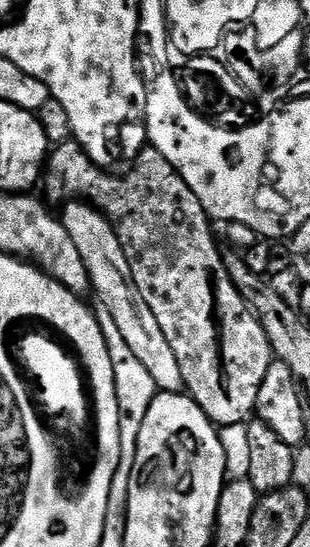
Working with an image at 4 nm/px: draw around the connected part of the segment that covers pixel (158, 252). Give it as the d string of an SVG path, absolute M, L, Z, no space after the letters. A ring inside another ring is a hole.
M75 142L59 144L45 161L43 196L49 202L88 198L115 222L117 237L131 266L131 278L139 294L143 294L143 302L151 306L151 314L155 314L155 322L159 322L167 342L171 342L171 350L175 350L175 358L185 371L188 395L205 411L207 418L221 428L245 424L254 415L259 386L263 386L263 378L267 378L267 370L275 359L267 334L233 280L225 275L223 252L217 249L211 218L175 166L171 166L159 150L147 146L128 165L126 172L129 172L126 176L117 176L121 174L100 168Z

